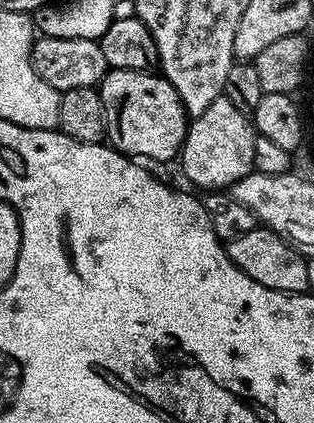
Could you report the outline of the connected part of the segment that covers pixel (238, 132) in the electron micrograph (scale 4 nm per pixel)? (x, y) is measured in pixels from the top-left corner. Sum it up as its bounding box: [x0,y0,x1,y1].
[181,96,257,192]

